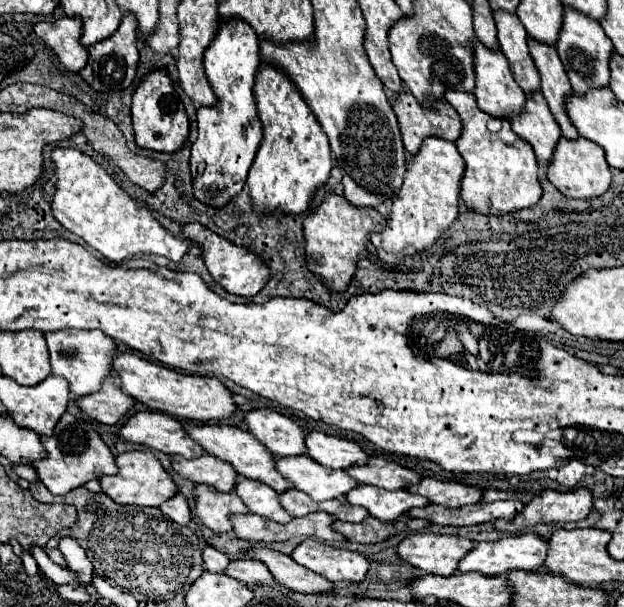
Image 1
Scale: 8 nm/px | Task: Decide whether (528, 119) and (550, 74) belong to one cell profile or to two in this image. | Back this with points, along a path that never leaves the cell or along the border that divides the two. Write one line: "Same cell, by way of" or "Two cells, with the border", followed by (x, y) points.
Two cells, with the border (540, 91), (543, 93), (544, 101), (547, 101), (548, 109), (551, 111), (552, 117), (555, 117), (557, 124), (559, 124), (560, 126), (562, 137)

